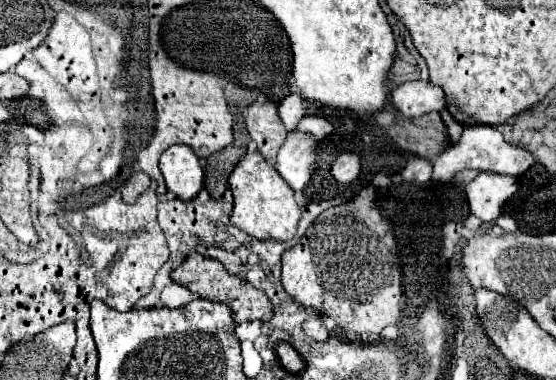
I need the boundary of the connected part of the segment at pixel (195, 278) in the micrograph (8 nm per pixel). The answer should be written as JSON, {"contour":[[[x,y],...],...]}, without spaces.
{"contour":[[[192,251],[184,259],[184,263],[172,271],[170,277],[172,277],[172,281],[184,285],[186,289],[190,289],[192,293],[196,293],[202,299],[226,303],[232,309],[234,323],[256,321],[256,319],[270,321],[272,319],[272,307],[270,307],[270,299],[266,297],[266,293],[264,291],[258,291],[248,281],[242,281],[242,279],[230,275],[228,271],[224,271],[224,267],[216,259],[206,259],[206,257],[202,257],[202,255],[198,255],[198,253]]]}

